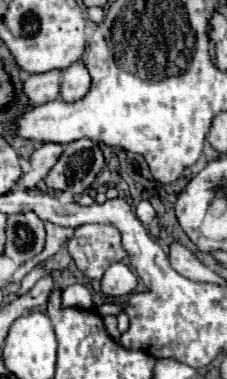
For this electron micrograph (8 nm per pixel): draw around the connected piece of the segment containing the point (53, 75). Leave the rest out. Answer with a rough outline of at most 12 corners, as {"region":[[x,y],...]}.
{"region":[[60,70],[30,74],[24,92],[30,104],[60,98]]}

